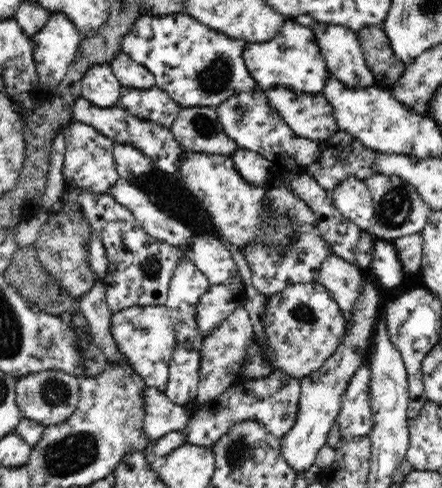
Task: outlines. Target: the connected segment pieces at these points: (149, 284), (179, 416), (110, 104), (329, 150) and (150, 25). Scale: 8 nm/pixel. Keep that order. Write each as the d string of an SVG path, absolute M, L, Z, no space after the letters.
M71 186L65 190L64 202L84 207L84 214L91 226L92 234L105 245L109 264L103 284L111 311L166 305L171 278L180 262L191 259L191 251L176 248L148 236L130 209L116 202L108 193L90 194L86 190L77 190Z
M157 388L144 390L144 433L150 439L158 440L170 432L186 428L190 420L183 405L177 405Z
M94 64L82 76L82 94L86 100L102 108L114 108L120 100L122 84L108 64Z
M336 130L328 140L318 141L318 147L322 156L314 164L306 166L304 172L312 175L326 190L332 191L347 176L364 180L374 174L376 151L343 130Z
M186 12L170 13L166 16L142 15L136 19L132 30L124 36L121 50L132 60L144 65L156 77L155 86L167 92L182 107L216 107L236 92L254 92L258 85L244 63L244 48L248 41L237 40L218 30L211 30Z

